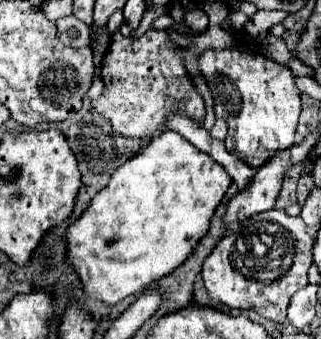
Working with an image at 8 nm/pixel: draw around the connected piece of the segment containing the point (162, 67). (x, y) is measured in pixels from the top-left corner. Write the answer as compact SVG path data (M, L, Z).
M149 29L139 39L125 39L121 31L115 31L103 57L101 79L105 83L103 95L93 99L91 105L125 137L151 139L163 129L165 117L171 111L187 113L197 121L205 117L205 101L185 69L181 47L171 41L167 29Z

